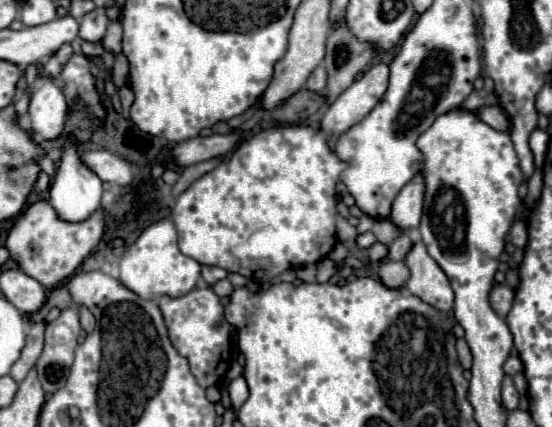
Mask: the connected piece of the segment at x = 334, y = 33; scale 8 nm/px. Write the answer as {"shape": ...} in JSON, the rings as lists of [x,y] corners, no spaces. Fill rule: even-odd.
{"shape":[[[347,26],[333,28],[327,38],[327,54],[323,68],[327,68],[325,106],[329,106],[345,88],[349,88],[359,72],[373,62],[373,50],[359,42]]]}

